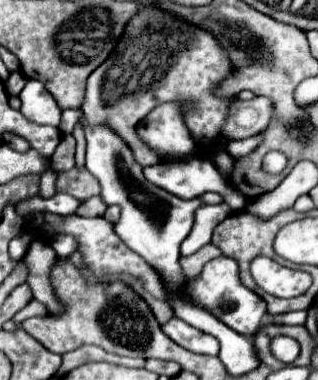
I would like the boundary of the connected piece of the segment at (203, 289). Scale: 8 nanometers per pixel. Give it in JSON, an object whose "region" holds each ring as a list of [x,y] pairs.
{"region":[[[225,256],[223,262],[219,262],[219,258],[207,262],[201,276],[197,280],[189,282],[189,290],[185,294],[191,300],[205,306],[207,310],[211,310],[211,314],[215,314],[221,322],[225,322],[229,328],[233,328],[235,332],[239,332],[243,336],[253,336],[261,328],[261,320],[267,314],[265,300],[239,282],[237,260],[233,260],[229,256]]]}

